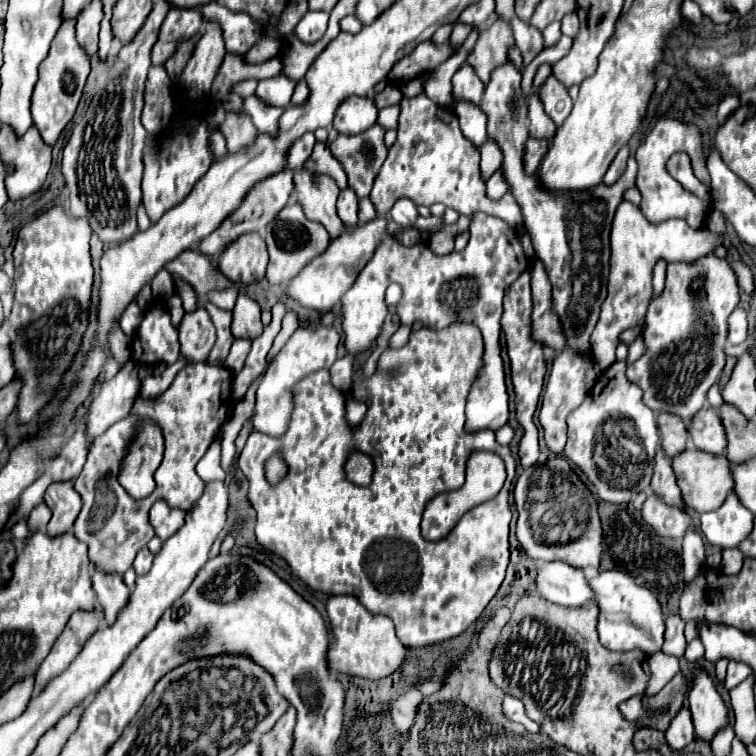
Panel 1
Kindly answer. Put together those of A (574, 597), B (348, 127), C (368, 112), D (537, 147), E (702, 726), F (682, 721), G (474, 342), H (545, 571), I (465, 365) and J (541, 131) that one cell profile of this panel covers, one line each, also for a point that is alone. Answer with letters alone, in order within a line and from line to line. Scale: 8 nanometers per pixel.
A H
B C
D
E
F
G I
J

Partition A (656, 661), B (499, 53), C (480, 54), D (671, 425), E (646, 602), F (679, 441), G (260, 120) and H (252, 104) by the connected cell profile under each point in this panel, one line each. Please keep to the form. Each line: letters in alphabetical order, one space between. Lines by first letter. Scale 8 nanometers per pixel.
A
B C
D F
E
G H

